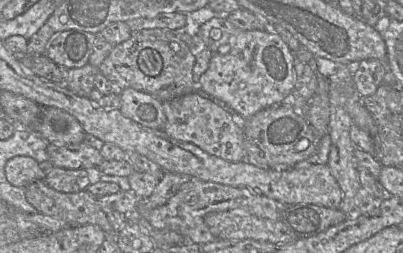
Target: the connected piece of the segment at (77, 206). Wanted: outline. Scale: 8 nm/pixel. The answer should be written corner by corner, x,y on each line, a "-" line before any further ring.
37,180
25,187
25,197
38,213
63,220
69,226
97,225
106,236
116,237
97,197
87,190
63,193
50,188
44,180

